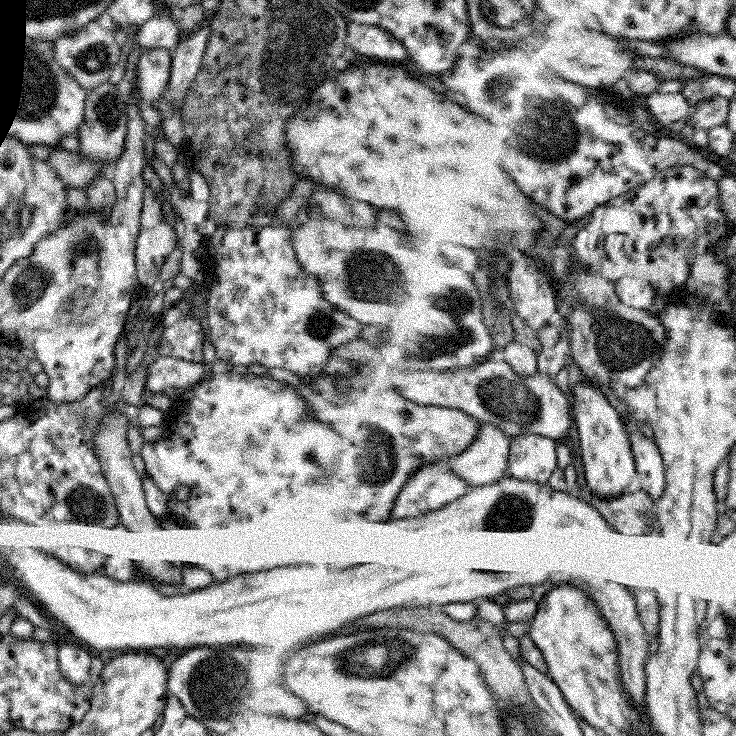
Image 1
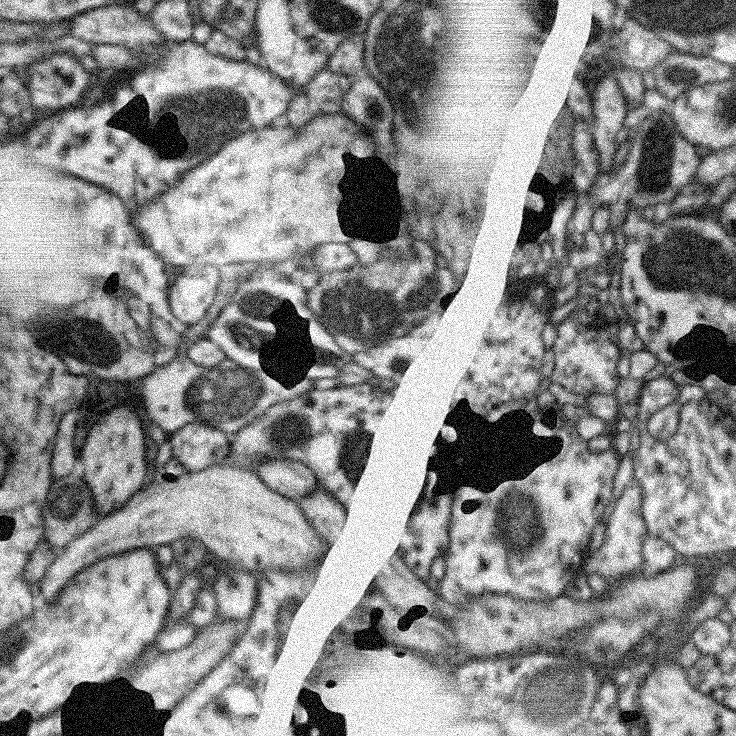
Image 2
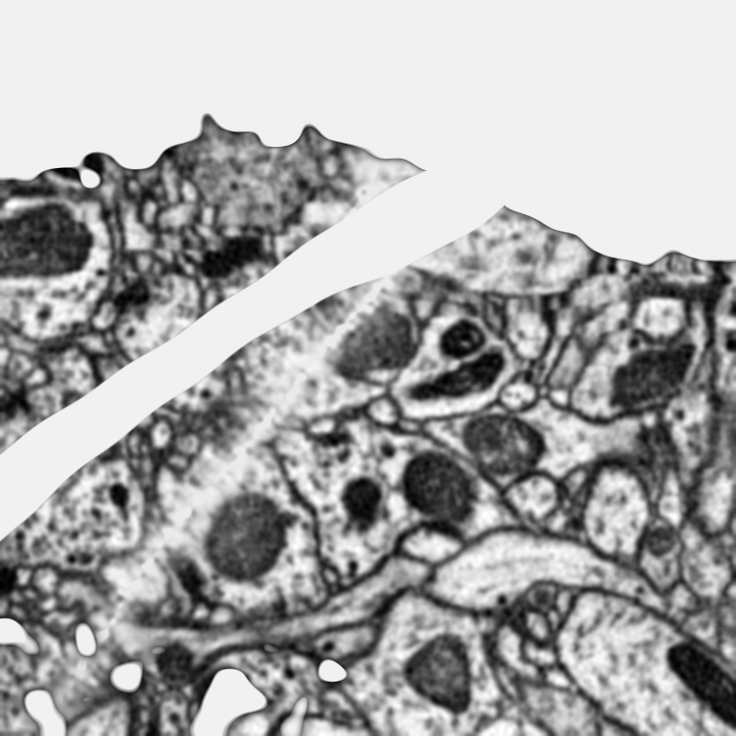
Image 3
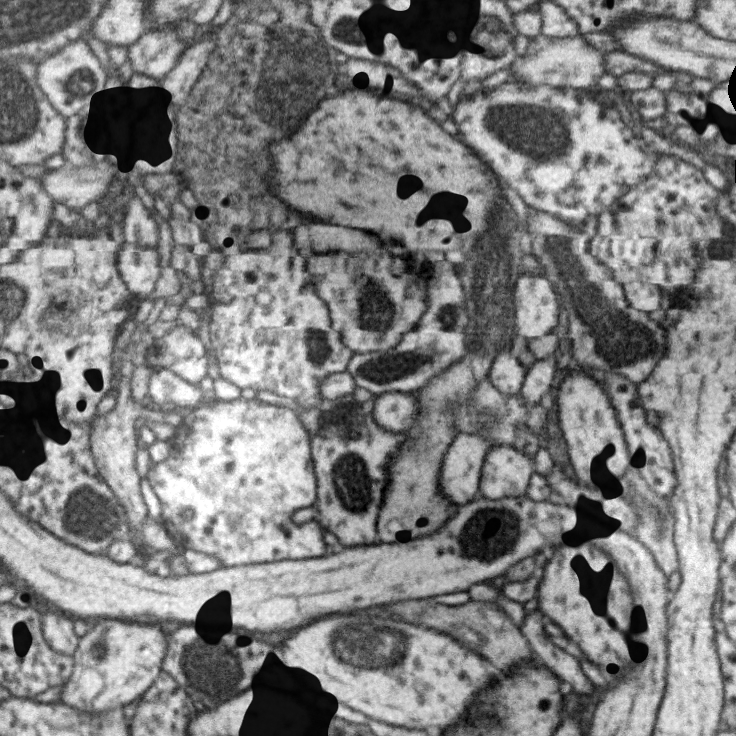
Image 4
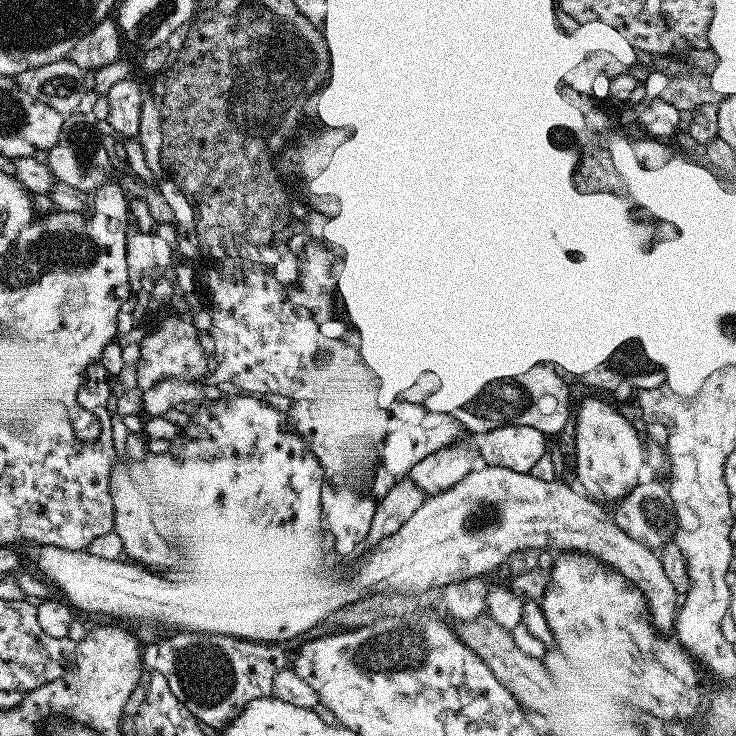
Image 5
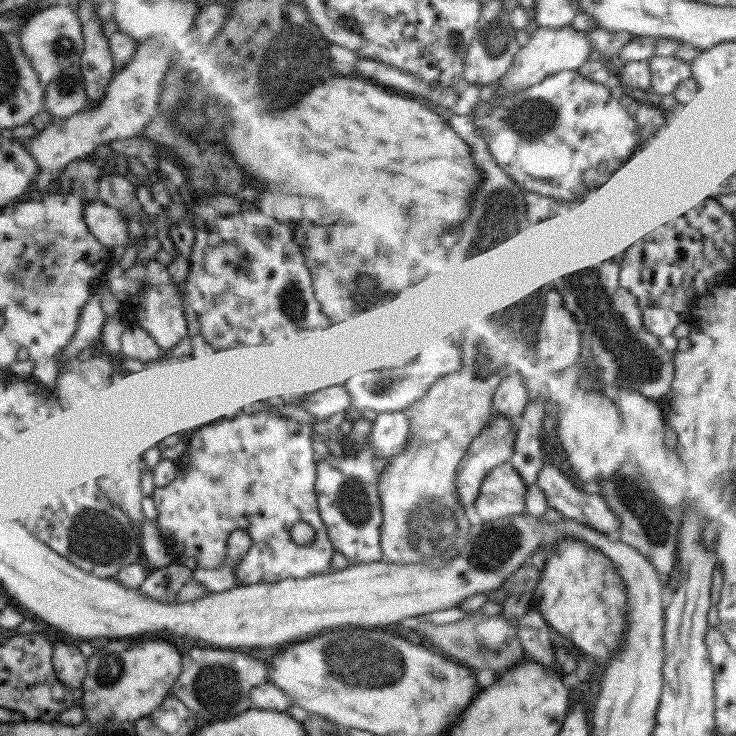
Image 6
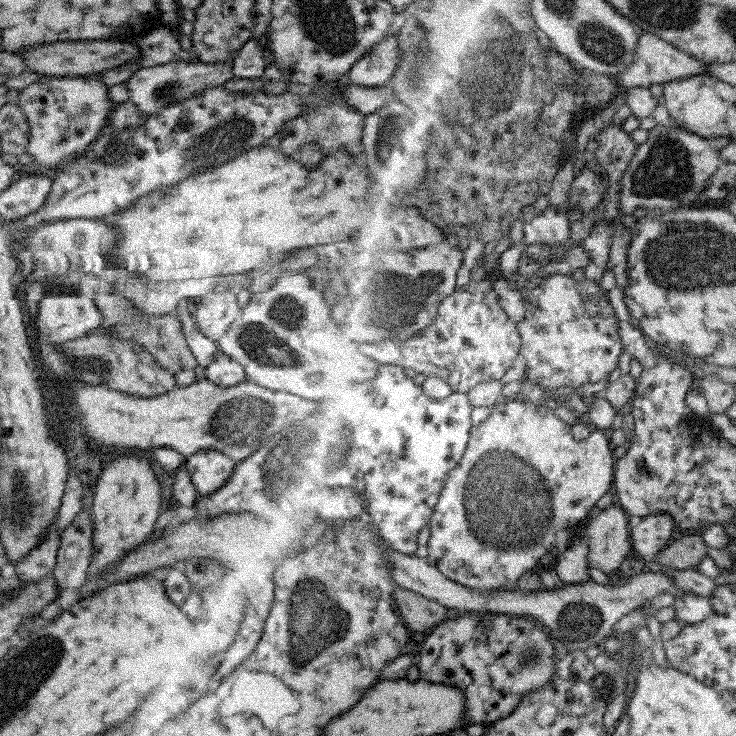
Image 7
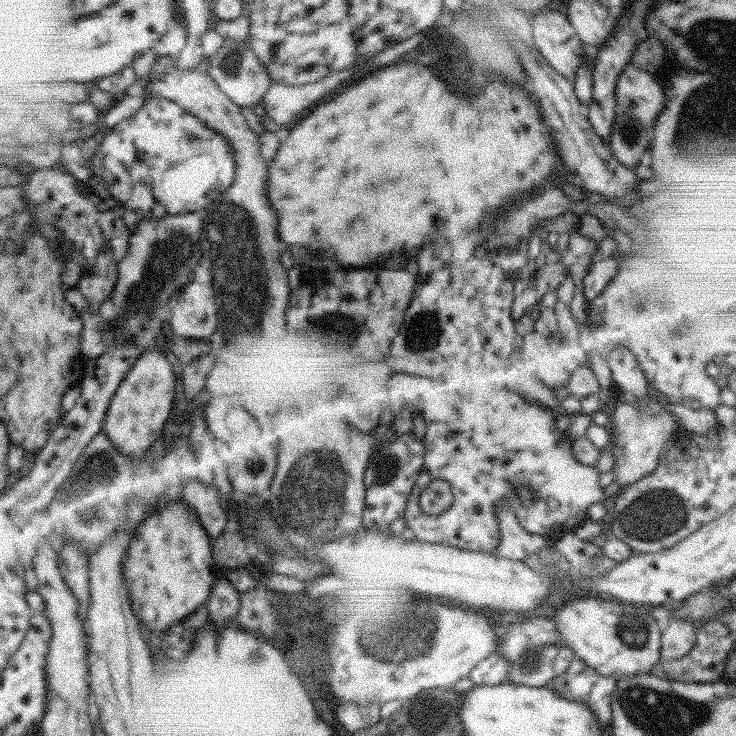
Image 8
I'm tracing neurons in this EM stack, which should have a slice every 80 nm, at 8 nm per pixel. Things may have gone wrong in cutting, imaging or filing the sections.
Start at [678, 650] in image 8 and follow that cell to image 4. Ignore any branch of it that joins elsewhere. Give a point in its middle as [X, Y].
[59, 633]

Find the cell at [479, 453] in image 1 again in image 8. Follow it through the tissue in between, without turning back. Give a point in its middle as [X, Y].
[225, 419]

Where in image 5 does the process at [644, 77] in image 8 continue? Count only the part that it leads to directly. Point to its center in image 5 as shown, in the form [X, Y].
[61, 86]

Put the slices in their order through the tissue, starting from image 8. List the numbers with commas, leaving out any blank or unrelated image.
8, 6, 4, 1, 5, 2, 3, 7

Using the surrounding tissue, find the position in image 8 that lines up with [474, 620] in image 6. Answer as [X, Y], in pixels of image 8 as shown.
[280, 592]

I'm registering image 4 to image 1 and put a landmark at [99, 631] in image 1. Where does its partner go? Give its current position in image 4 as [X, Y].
[84, 600]

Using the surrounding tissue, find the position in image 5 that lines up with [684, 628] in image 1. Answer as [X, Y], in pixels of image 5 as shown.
[711, 573]

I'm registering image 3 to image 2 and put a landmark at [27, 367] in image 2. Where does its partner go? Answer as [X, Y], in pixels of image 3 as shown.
[702, 405]

